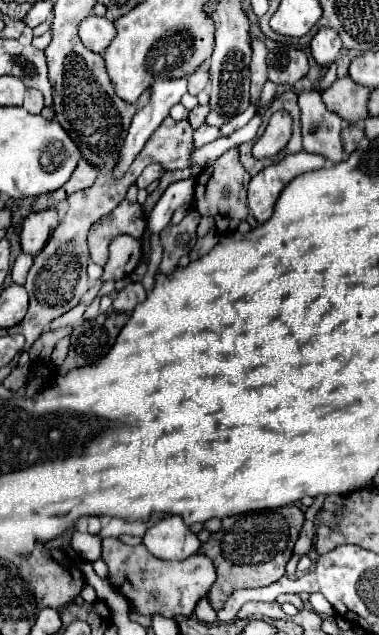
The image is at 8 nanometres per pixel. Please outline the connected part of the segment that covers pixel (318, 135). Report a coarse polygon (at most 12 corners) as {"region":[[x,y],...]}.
{"region":[[302,88],[304,150],[340,162],[342,118],[320,90]]}

